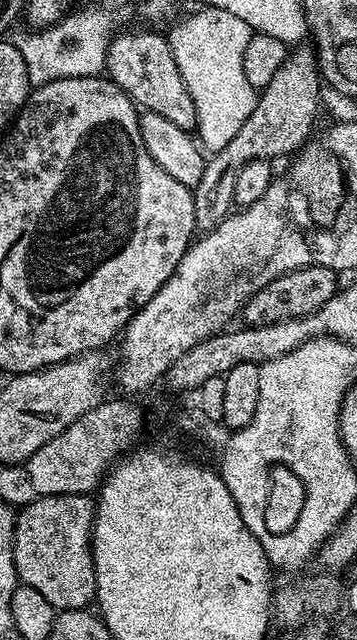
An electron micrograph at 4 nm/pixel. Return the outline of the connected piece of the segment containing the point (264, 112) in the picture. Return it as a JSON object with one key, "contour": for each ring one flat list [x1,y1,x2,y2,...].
{"contour":[[306,43,295,46,267,87,259,92,249,120,240,127,236,137,207,160,204,174,192,191,195,228,199,232,214,230,229,215,233,208,236,175,244,165,252,160,274,161,276,157,299,152,307,144,316,113,320,111,321,88,315,48]]}

